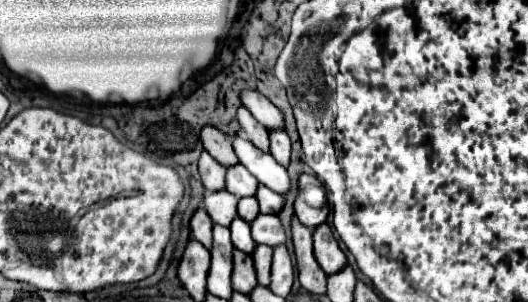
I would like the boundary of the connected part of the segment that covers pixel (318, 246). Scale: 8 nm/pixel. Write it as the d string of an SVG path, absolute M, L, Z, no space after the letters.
M326 223L314 229L314 255L326 275L332 275L334 271L342 271L342 267L348 265L346 255L338 247L338 241L334 239Z

